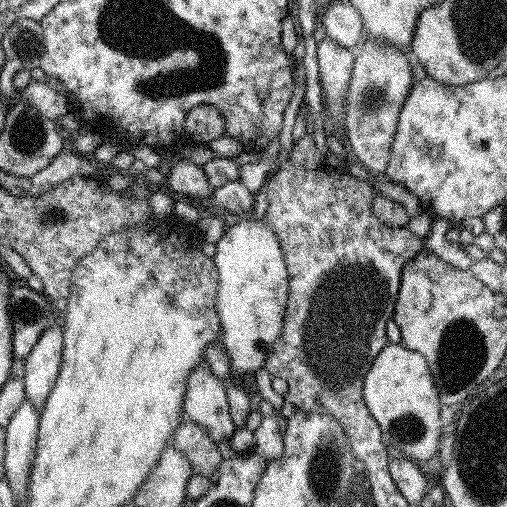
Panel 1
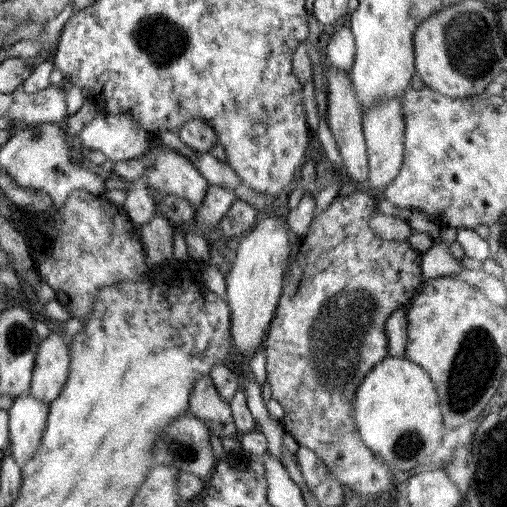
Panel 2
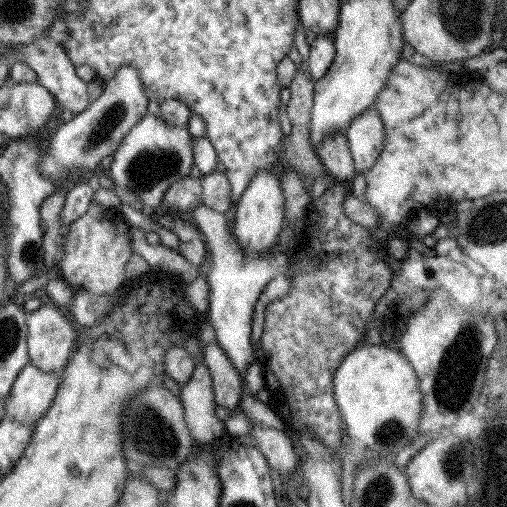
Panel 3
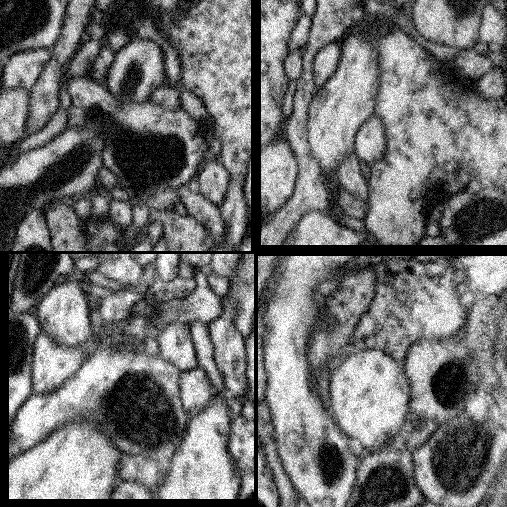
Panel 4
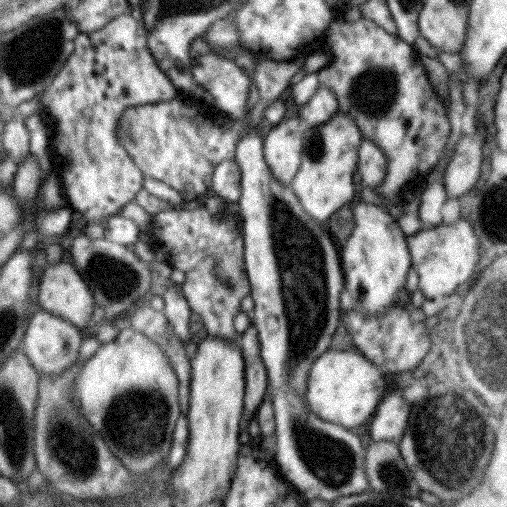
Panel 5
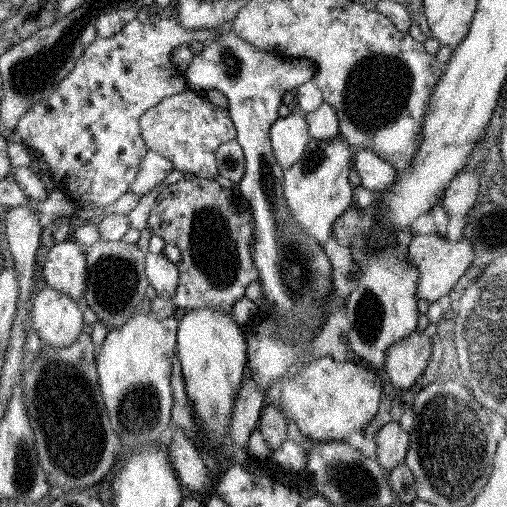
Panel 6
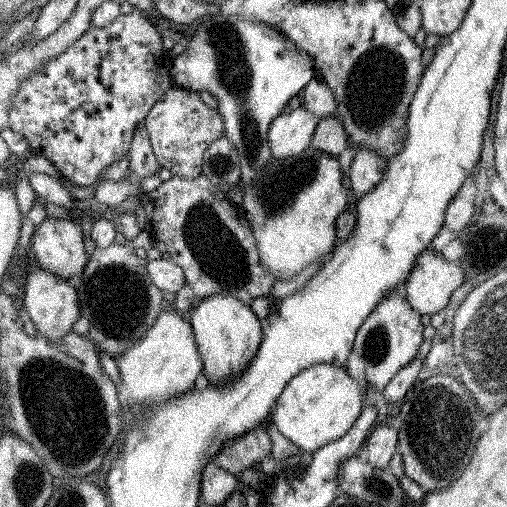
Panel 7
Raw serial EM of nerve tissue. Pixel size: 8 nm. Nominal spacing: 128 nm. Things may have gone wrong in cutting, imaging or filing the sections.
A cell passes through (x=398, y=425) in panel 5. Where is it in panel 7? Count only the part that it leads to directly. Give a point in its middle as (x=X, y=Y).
(x=382, y=443)

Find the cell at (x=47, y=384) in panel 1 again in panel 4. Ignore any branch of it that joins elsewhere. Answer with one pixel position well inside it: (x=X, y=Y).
(x=63, y=314)

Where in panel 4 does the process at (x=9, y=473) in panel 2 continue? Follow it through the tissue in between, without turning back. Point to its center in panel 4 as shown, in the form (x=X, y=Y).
(x=135, y=400)

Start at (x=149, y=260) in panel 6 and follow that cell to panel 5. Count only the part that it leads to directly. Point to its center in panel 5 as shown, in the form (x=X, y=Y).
(x=179, y=314)

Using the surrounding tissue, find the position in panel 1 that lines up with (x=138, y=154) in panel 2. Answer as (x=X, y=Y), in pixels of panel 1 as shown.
(x=125, y=148)

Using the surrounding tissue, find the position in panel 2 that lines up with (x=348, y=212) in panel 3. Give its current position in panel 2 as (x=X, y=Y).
(x=357, y=232)

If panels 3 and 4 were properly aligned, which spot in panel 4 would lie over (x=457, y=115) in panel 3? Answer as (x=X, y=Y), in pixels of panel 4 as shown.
(x=464, y=106)

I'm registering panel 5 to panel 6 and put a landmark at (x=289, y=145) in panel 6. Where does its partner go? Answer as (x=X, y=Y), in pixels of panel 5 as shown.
(x=290, y=147)

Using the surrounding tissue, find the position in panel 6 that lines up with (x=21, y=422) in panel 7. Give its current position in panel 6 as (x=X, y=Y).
(x=25, y=430)

